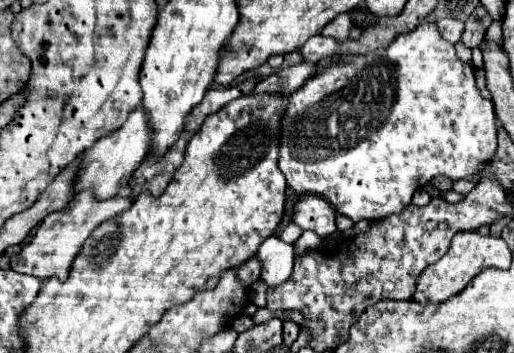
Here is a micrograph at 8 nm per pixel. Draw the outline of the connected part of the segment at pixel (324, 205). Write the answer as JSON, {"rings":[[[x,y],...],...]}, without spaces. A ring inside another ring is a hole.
{"rings":[[[301,195],[295,203],[291,221],[301,229],[311,229],[319,237],[327,237],[337,231],[335,227],[335,209],[321,195]]]}

